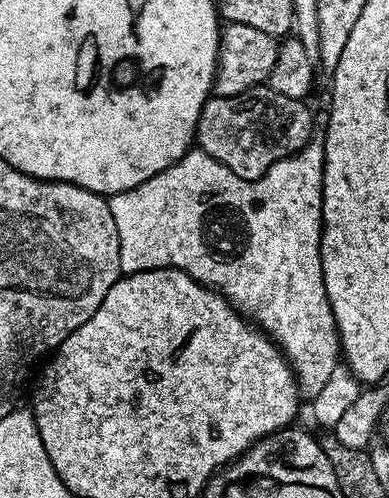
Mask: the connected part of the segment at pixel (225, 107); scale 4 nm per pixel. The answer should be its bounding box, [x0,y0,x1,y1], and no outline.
[196,84,314,182]

